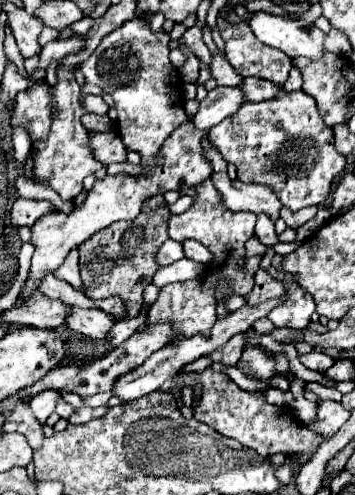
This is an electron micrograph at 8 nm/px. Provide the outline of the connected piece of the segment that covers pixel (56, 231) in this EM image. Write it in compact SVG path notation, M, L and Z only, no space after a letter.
M186 121L184 125L180 125L180 129L176 129L176 133L172 133L172 137L168 137L168 141L164 143L164 149L160 149L160 157L164 157L164 165L156 165L156 169L144 169L140 175L118 173L118 175L108 175L104 179L96 179L94 187L88 191L88 197L80 207L74 207L70 213L54 211L40 217L40 221L32 225L32 243L36 251L32 257L28 285L22 297L30 297L38 287L40 279L48 271L54 271L56 267L60 267L66 255L78 245L82 245L96 231L120 219L134 219L148 197L154 197L158 193L166 193L172 189L174 191L190 189L206 181L212 175L212 163L204 157L204 147L202 147L204 137L208 137L208 131L200 131L196 129L196 125L192 125L192 121Z

